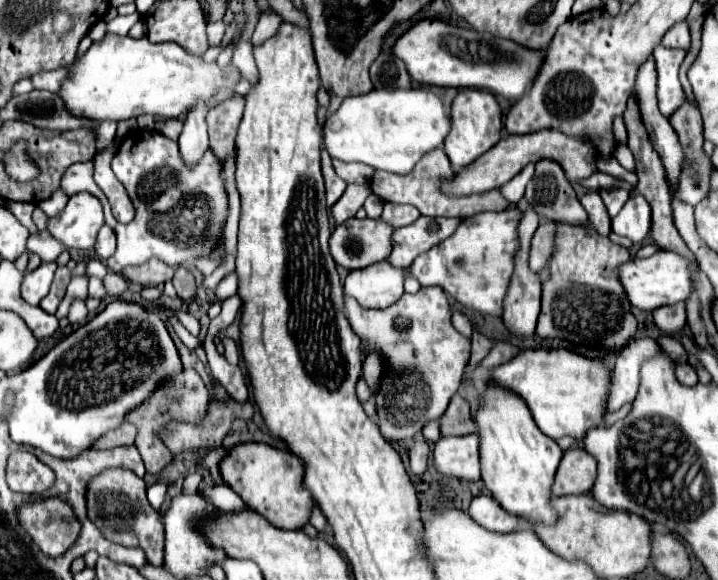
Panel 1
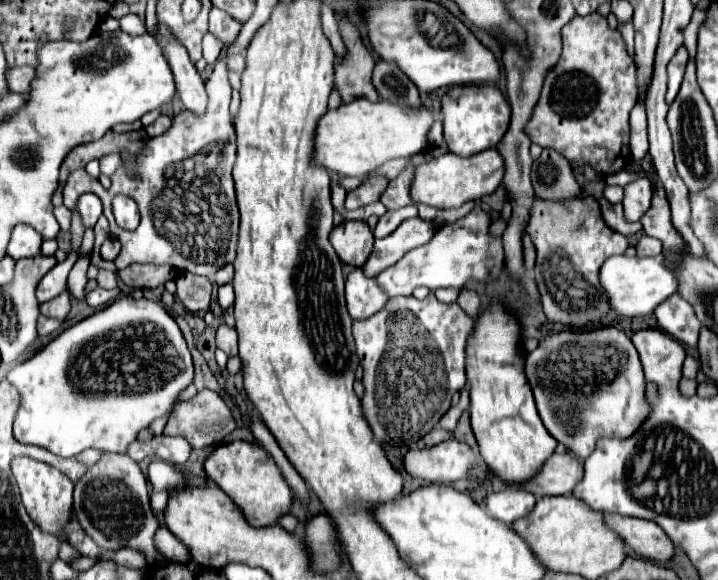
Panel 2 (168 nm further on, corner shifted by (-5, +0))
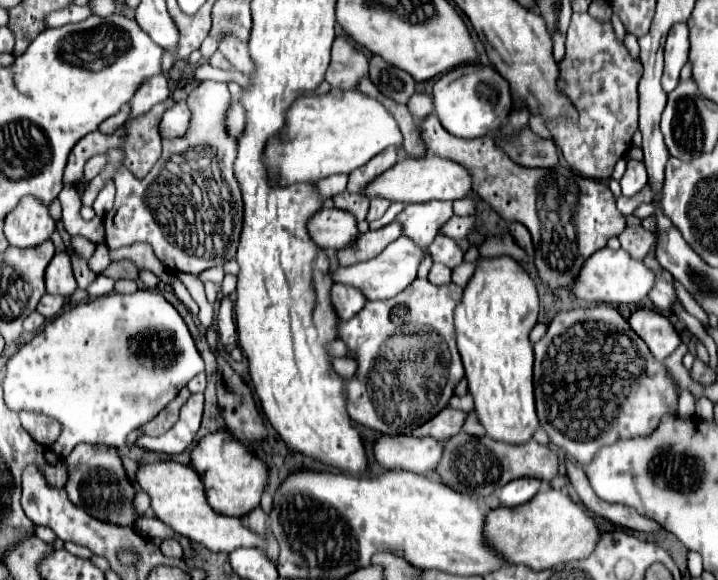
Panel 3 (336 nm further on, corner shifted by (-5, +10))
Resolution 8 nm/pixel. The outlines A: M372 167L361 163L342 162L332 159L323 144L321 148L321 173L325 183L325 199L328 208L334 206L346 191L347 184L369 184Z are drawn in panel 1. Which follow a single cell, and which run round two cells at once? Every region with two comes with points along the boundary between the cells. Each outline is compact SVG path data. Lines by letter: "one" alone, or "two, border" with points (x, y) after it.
A: two, border (333, 159), (331, 161), (333, 169), (347, 183)

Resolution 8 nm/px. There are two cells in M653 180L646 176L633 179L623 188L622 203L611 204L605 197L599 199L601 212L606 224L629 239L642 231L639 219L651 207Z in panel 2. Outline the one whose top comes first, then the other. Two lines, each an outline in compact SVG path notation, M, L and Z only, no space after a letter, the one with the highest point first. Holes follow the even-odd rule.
M646 176L633 179L623 188L622 206L626 220L631 223L639 222L643 213L651 207L653 180Z
M605 197L598 200L606 224L620 234L625 235L629 239L635 237L638 232L642 231L640 222L631 223L625 219L622 203L611 204Z

